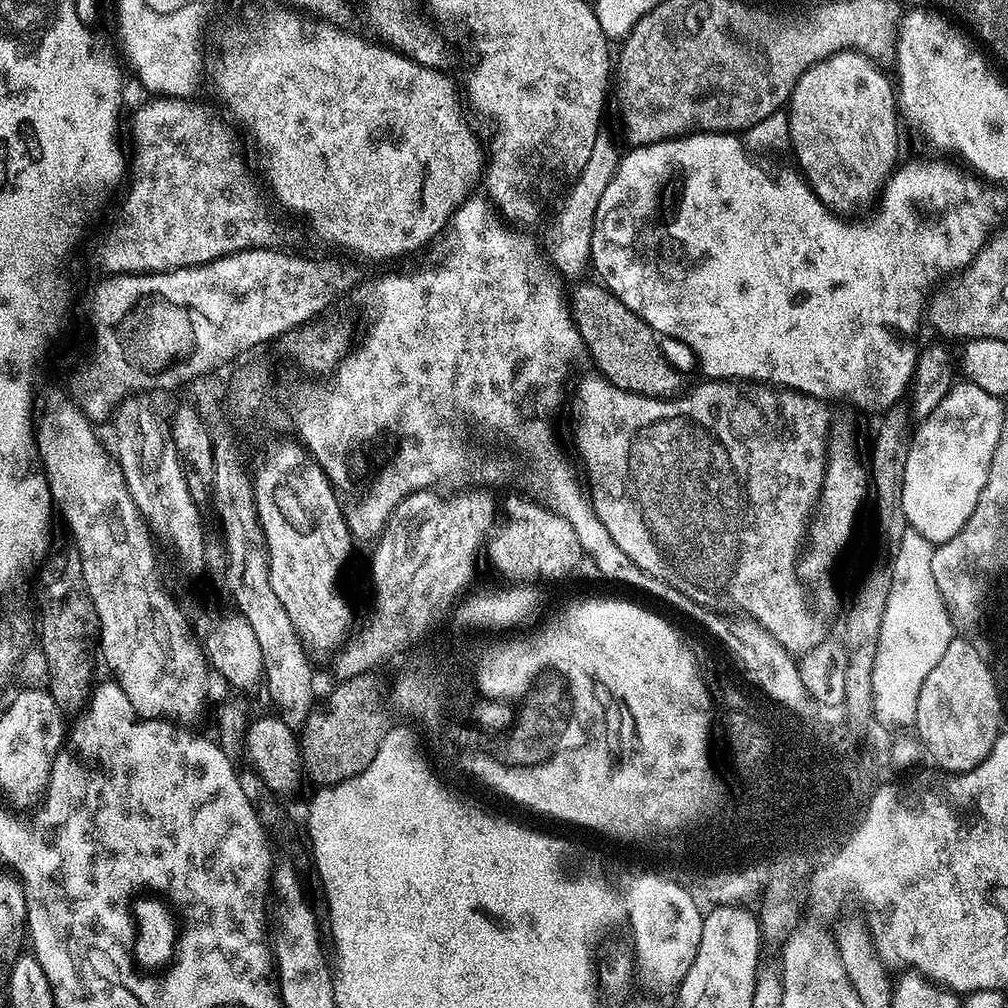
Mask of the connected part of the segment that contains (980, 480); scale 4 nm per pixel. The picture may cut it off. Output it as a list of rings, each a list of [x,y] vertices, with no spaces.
[[[956,382],[946,394],[946,398],[942,398],[942,402],[938,402],[938,406],[934,406],[934,410],[927,413],[921,419],[924,421],[920,425],[917,423],[911,433],[908,457],[912,460],[912,468],[920,466],[920,472],[924,472],[924,476],[934,478],[934,482],[938,482],[940,512],[942,512],[942,538],[952,540],[954,534],[962,530],[970,514],[974,514],[974,506],[978,502],[979,495],[982,494],[982,486],[986,486],[992,454],[1006,415],[1006,410],[1000,404],[1002,404],[1001,397],[986,394],[986,390],[982,390],[977,384]]]

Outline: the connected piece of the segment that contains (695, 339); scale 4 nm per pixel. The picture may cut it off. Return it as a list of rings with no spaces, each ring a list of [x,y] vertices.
[[[693,132],[674,140],[632,146],[627,150],[628,153],[625,151],[619,157],[616,172],[603,191],[594,214],[590,268],[600,275],[597,276],[599,283],[613,292],[626,310],[634,310],[634,314],[638,314],[638,318],[642,318],[642,322],[646,322],[661,337],[681,340],[696,355],[705,377],[779,386],[825,402],[844,398],[873,414],[884,413],[909,389],[918,355],[918,344],[912,341],[912,335],[919,330],[920,320],[922,324],[930,293],[941,283],[939,280],[943,276],[951,277],[963,272],[968,263],[980,254],[988,237],[997,231],[1001,223],[1000,211],[1004,208],[1003,194],[987,188],[988,184],[982,182],[979,175],[965,170],[959,163],[932,160],[929,164],[918,164],[912,160],[909,164],[901,163],[884,183],[884,190],[871,213],[873,216],[865,224],[851,224],[851,219],[831,212],[799,175],[780,176],[777,180],[767,176],[751,160],[753,157],[736,134]]]

